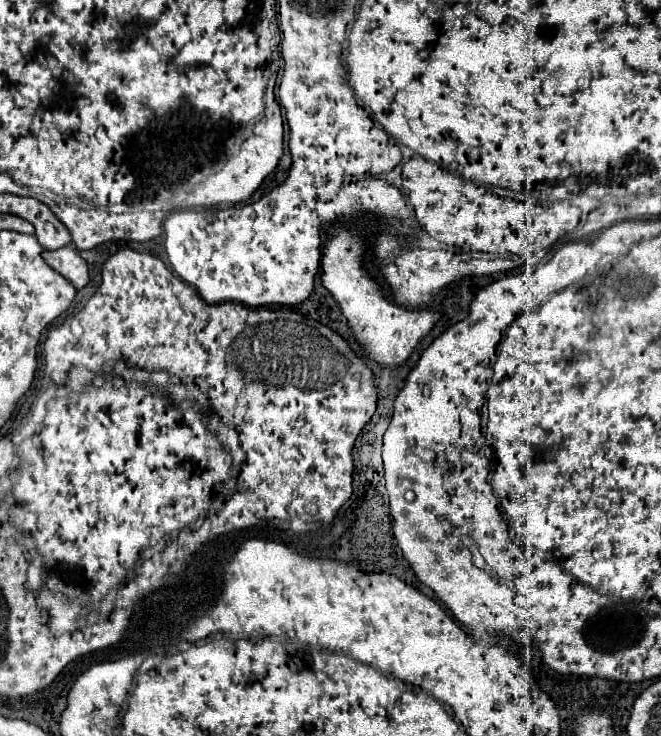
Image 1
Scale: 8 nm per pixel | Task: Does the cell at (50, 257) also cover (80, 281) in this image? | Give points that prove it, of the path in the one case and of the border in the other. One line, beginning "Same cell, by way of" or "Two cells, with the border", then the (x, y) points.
Same cell, by way of (63, 254), (78, 272)

